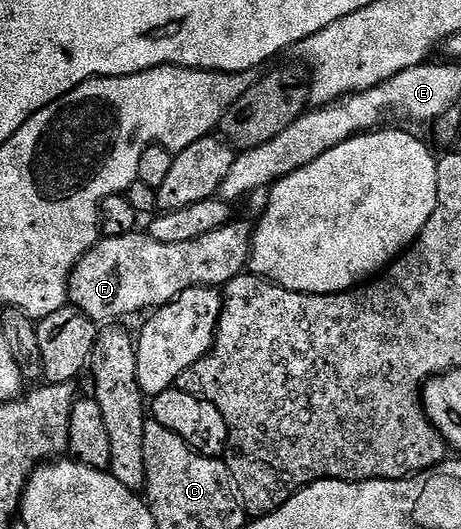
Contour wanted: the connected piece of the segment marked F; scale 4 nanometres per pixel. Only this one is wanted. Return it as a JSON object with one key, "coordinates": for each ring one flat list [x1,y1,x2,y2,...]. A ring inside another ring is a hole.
{"coordinates":[[233,220,228,225,218,228,214,232,206,232,206,236,198,236,198,240,186,240,186,244,158,244,148,235,147,232,137,232,135,234,127,234,121,238,106,238,101,237,99,241,92,245,90,252,86,252,86,256,76,258,76,266,72,269,72,275,68,281,68,297,67,301,75,306,88,317,91,322,97,324,112,324,117,320,116,318,124,318,127,314,140,314,145,312,155,311,157,308,172,302,182,292,186,292,195,286,211,286,213,288,223,288,227,286,230,280,234,280,239,274,245,273,246,267,249,265,252,256,252,236,254,230,251,225,247,226,244,222]]}

